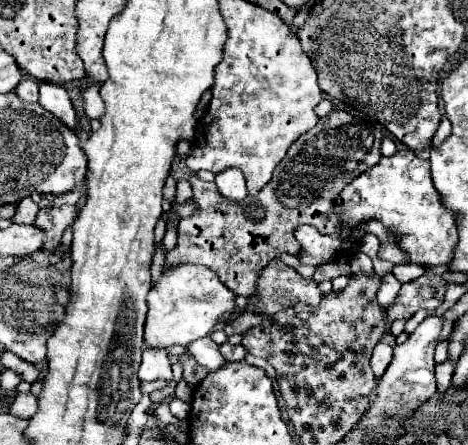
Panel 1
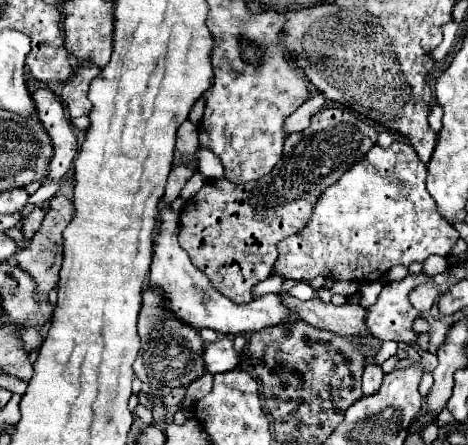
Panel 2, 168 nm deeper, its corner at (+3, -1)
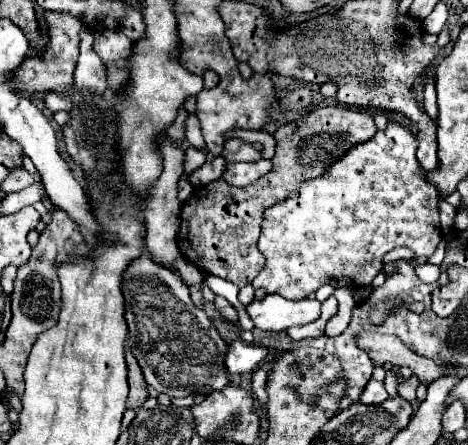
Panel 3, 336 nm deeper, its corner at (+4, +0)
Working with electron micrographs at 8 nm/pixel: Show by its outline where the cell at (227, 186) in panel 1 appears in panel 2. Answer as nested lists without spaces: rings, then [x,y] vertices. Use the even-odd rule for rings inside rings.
[[[202,150],[202,152],[198,154],[198,158],[200,158],[198,170],[200,170],[206,178],[210,178],[210,180],[218,180],[218,178],[224,176],[222,162],[220,162],[210,150]]]

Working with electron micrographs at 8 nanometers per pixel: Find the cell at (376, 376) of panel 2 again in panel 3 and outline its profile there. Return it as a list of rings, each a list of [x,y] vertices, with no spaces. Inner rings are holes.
[[[371,379],[371,381],[367,383],[363,395],[361,395],[361,401],[367,403],[367,405],[381,405],[381,401],[385,401],[385,397],[389,397],[389,395],[387,395],[383,383]]]

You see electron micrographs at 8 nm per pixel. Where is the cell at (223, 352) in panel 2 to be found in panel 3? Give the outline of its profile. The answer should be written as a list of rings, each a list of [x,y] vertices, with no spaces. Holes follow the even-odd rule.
[[[237,339],[231,343],[229,353],[225,357],[225,365],[229,373],[241,375],[253,371],[261,361],[265,361],[269,355],[269,347],[265,343],[247,343],[243,339]]]

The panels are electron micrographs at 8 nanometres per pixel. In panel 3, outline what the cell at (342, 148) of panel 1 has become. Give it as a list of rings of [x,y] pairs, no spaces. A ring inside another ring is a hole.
[[[335,105],[317,107],[311,115],[279,127],[275,131],[275,155],[271,159],[273,169],[265,177],[247,187],[233,187],[219,179],[193,189],[181,209],[181,229],[177,235],[181,253],[199,269],[203,267],[215,277],[227,279],[237,287],[245,287],[265,265],[265,257],[257,249],[263,211],[285,197],[295,195],[301,181],[323,175],[333,161],[343,157],[343,153],[353,145],[371,139],[375,131],[377,127],[371,111]]]

